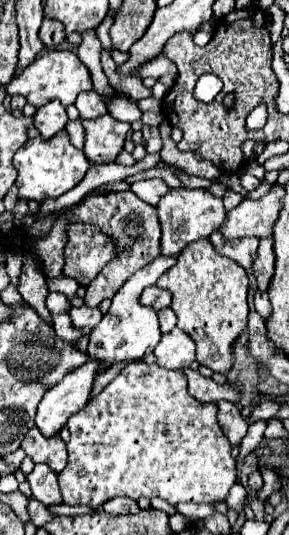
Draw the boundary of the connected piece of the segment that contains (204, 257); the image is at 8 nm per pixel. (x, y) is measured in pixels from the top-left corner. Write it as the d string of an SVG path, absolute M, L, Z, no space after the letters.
M197 240L189 244L177 258L177 264L169 268L157 286L171 292L171 310L177 316L177 328L189 334L197 346L195 360L213 372L229 374L235 364L233 342L247 328L247 272L233 260L217 254L209 240Z

